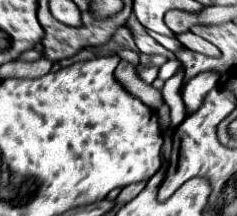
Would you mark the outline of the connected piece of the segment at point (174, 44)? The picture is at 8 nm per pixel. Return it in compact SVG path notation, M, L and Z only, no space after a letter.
M148 31L160 45L164 45L168 51L178 51L182 45L180 45L180 41L178 39L174 39L174 37L166 37L166 35L160 35L160 33L154 33L154 31Z

